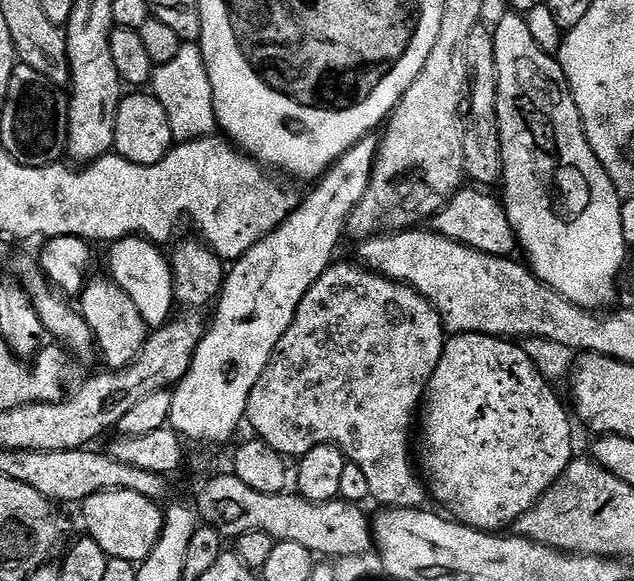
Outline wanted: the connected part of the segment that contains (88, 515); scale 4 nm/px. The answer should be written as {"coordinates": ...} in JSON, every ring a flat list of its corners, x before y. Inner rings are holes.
{"coordinates":[[101,491,81,503,86,536,93,538,108,558,116,557,132,563,143,561,149,551,153,551,163,526,164,510,155,505,158,504,152,498,137,495,137,491]]}

